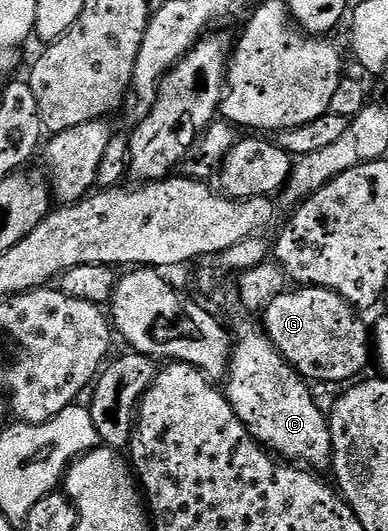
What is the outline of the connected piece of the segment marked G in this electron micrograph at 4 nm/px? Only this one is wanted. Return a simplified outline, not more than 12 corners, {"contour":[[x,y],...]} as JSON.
{"contour":[[297,286],[262,330],[302,378],[365,374],[370,327],[337,291]]}

